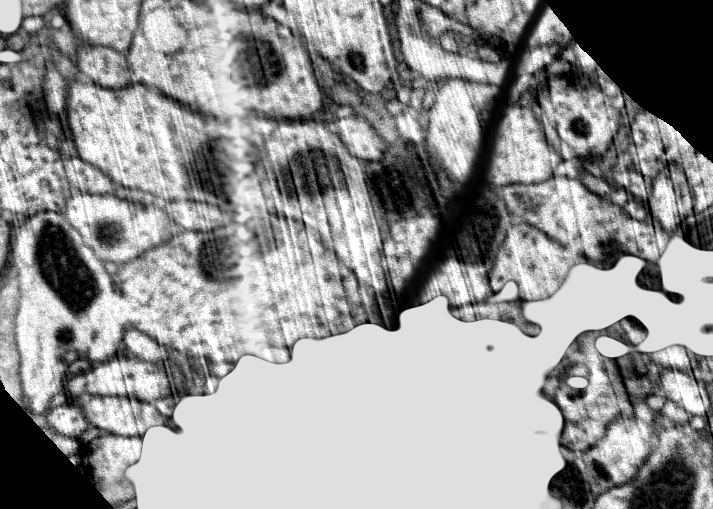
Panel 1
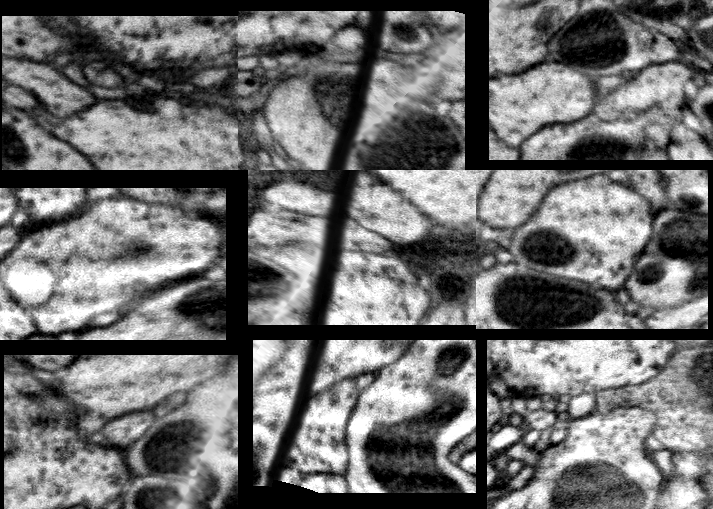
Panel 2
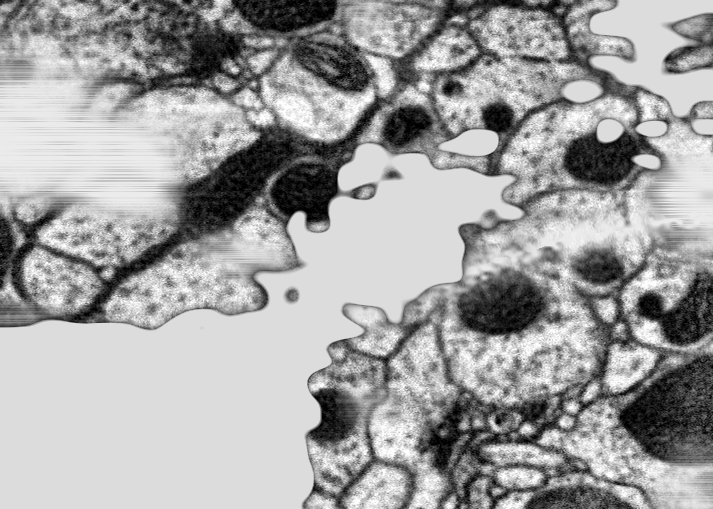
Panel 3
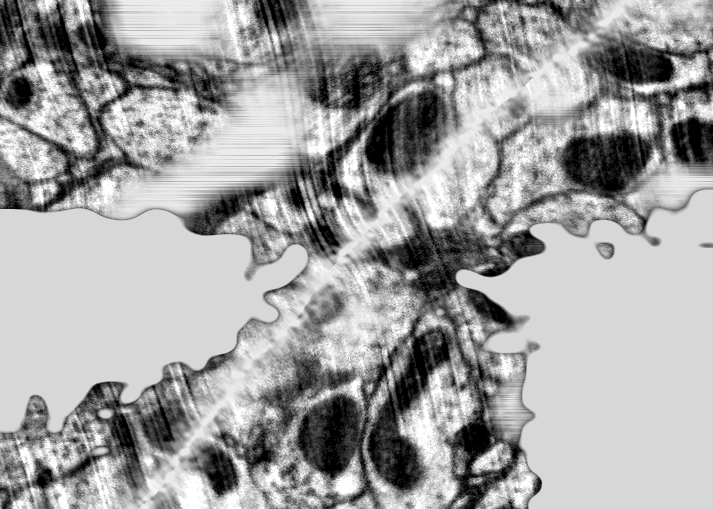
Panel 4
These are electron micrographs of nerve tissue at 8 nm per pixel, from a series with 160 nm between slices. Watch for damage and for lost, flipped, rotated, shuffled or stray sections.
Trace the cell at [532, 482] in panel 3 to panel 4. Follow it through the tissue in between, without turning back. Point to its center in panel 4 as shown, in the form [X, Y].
[500, 458]

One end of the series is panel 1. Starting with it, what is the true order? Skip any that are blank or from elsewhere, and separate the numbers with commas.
1, 2, 4, 3

